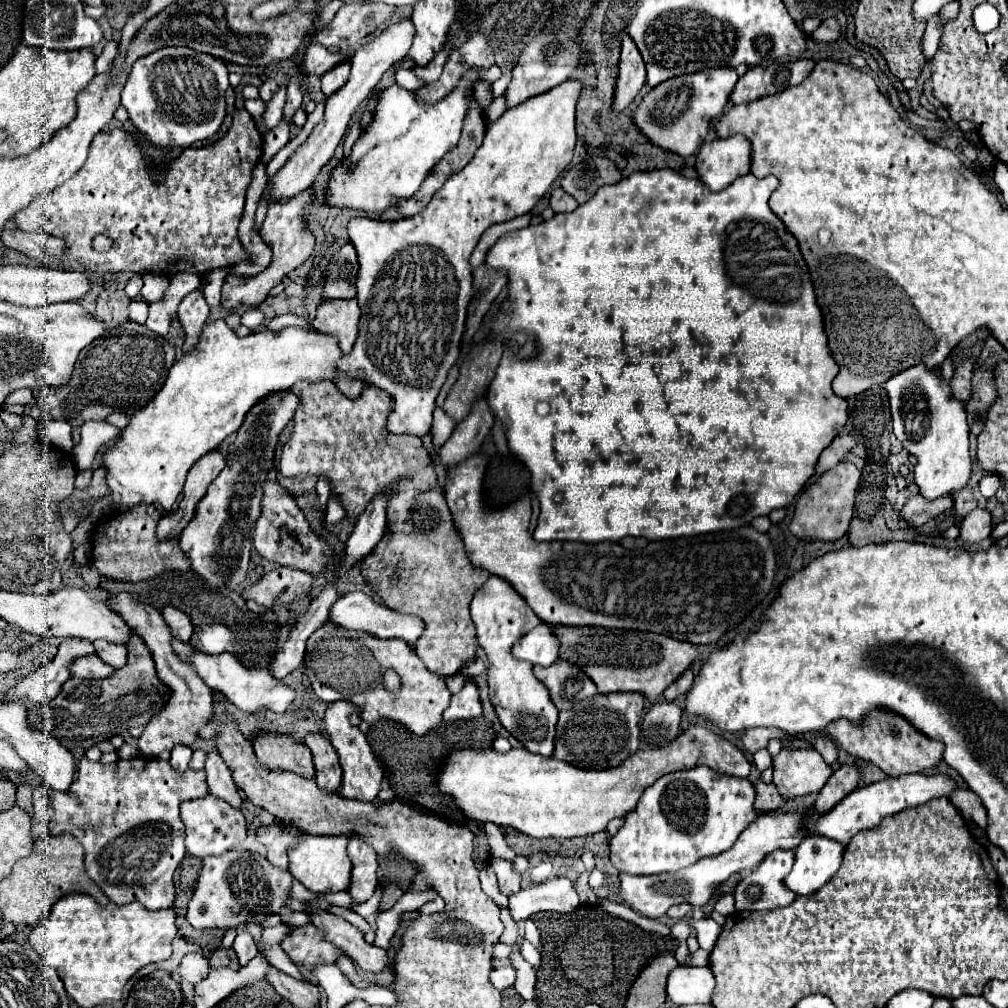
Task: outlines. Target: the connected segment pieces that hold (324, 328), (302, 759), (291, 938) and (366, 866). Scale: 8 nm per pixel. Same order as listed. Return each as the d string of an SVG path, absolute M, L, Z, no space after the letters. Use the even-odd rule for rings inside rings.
M323 299L317 315L313 319L313 327L319 333L333 335L339 341L339 349L343 353L351 353L357 339L357 323L359 323L359 305L357 299Z
M261 735L255 737L253 749L257 761L269 771L291 771L305 779L315 779L315 765L311 759L311 751L291 739L291 737L273 737Z
M311 923L305 927L291 929L291 933L283 939L281 947L295 963L303 963L307 969L321 961L333 963L341 953L341 949L327 943L323 939L323 931L319 931Z
M351 833L347 837L349 837L347 855L353 861L353 873L351 873L353 879L349 885L349 893L355 903L363 903L373 895L379 881L377 879L377 853L357 833Z

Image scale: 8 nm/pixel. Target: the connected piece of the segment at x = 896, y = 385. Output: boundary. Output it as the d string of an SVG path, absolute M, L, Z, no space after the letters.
M917 363L893 375L883 387L891 403L893 433L901 445L917 457L913 475L921 495L937 499L963 489L971 475L969 425L965 403L951 395L951 381L945 379L939 369L927 369L923 363Z

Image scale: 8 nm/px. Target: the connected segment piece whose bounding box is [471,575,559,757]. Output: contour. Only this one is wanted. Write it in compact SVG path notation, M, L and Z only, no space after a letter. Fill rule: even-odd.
M491 575L483 587L477 589L471 601L471 619L477 631L477 643L485 649L489 659L489 697L497 711L501 725L519 739L527 751L539 753L543 757L553 757L555 751L555 725L559 711L547 695L547 687L535 679L531 673L531 663L519 661L511 655L513 643L527 635L541 619L527 607L525 599L507 587L507 581L499 575Z

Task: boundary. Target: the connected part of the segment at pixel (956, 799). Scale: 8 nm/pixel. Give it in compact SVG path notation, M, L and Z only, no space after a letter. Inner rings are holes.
M957 789L951 795L951 801L955 803L955 807L961 811L961 815L965 819L975 821L975 825L979 825L983 831L987 829L987 811L985 811L981 799L973 791L969 791L969 789Z

